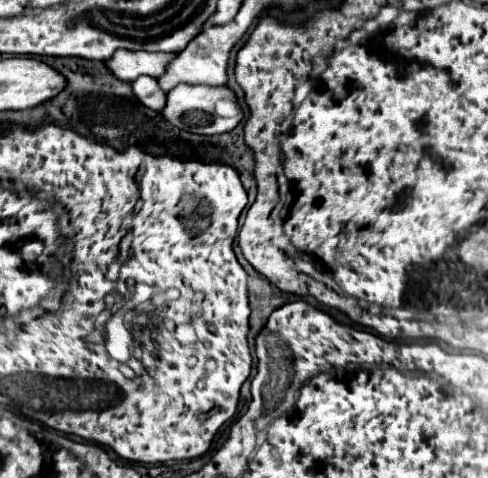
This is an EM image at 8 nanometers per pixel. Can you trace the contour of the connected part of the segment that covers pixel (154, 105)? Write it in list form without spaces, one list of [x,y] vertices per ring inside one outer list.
[[[147,75],[139,77],[137,81],[133,81],[133,91],[145,107],[155,111],[161,111],[161,107],[165,107],[165,93],[161,91],[157,79]]]

